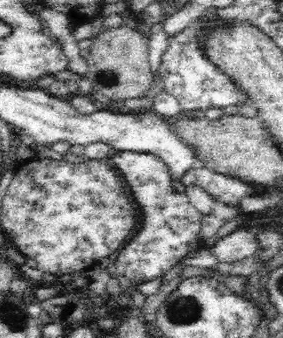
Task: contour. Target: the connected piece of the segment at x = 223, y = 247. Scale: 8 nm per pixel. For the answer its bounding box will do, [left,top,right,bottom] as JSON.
[210,229,260,263]

